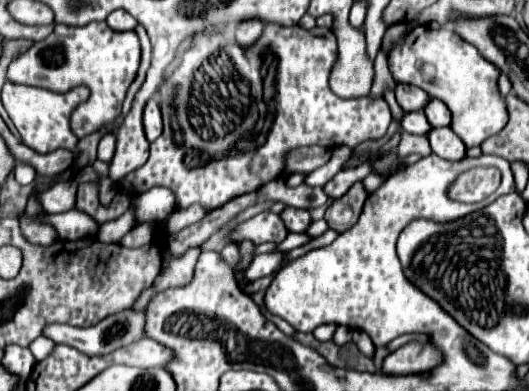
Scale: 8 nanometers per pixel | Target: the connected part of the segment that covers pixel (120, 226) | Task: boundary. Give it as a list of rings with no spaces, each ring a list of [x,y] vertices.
[[[128,210],[126,214],[122,214],[120,218],[114,218],[114,220],[108,220],[100,226],[98,230],[98,240],[104,242],[104,244],[110,244],[110,242],[118,242],[130,228],[134,226],[134,214],[132,210]]]

